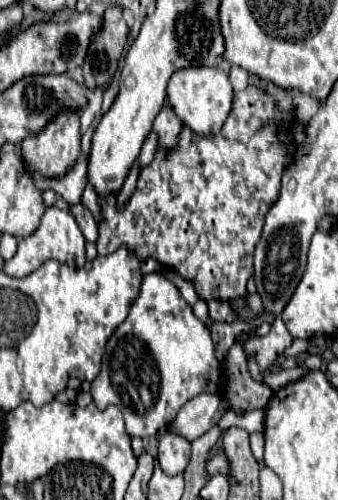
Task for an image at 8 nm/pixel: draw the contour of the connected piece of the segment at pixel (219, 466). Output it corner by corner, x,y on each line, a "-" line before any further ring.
220,452
220,454
210,456
210,458
208,458
208,462
206,462
206,466
208,466
208,474
210,474
210,476
214,476
214,474
218,474
218,472
222,472
222,474
230,476
230,474
228,474
228,472
230,472
228,458
226,458
222,452

